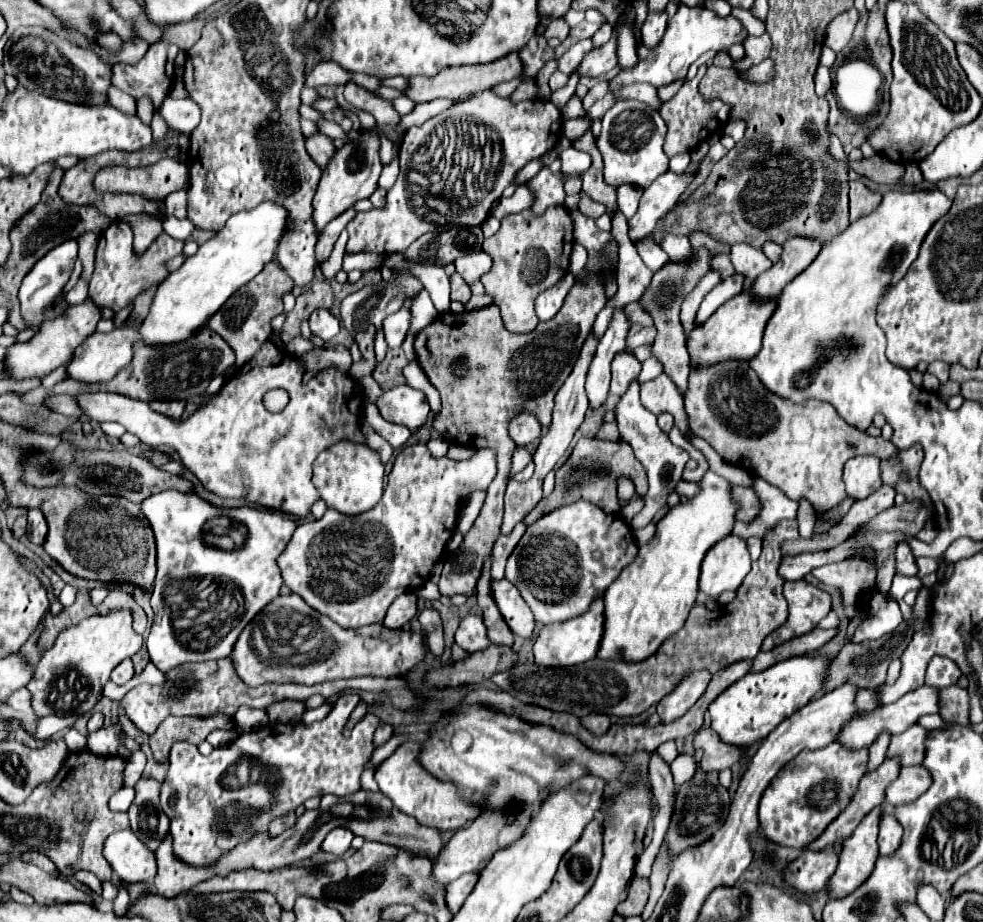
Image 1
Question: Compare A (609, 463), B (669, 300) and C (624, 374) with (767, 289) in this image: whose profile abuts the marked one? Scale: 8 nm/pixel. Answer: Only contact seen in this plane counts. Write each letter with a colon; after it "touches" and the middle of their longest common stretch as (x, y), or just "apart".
A: apart
B: apart
C: apart

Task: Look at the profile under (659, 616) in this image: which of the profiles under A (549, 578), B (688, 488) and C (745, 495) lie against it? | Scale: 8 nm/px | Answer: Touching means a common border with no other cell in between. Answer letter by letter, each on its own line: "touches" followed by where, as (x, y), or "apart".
A: touches (622, 570)
B: touches (694, 494)
C: touches (734, 502)

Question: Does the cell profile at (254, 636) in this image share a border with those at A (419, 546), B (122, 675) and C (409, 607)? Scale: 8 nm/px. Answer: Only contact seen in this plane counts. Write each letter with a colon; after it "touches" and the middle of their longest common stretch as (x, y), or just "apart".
A: touches (330, 617)
B: apart
C: touches (390, 628)

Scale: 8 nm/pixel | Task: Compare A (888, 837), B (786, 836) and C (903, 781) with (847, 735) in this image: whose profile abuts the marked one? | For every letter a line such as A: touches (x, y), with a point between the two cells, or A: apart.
A: apart
B: touches (850, 747)
C: apart

